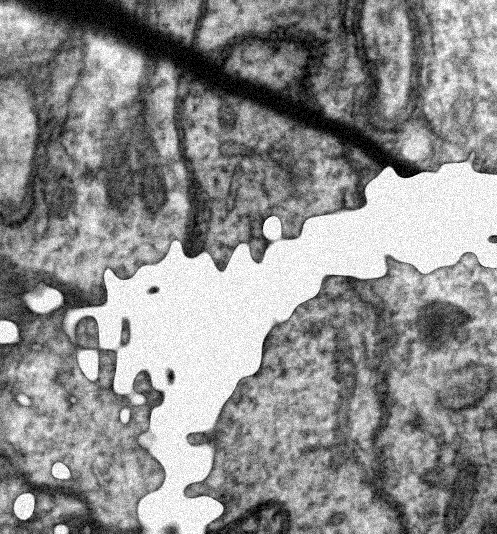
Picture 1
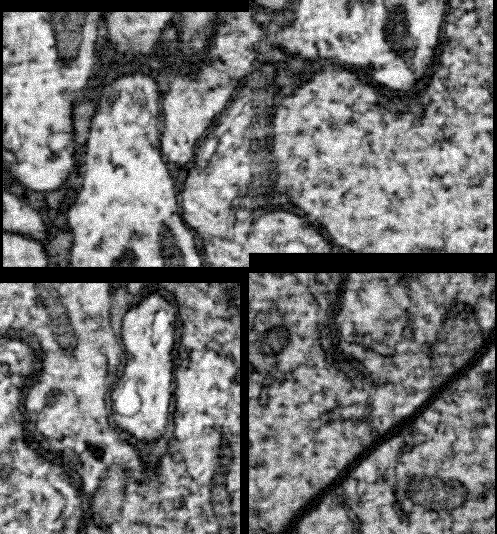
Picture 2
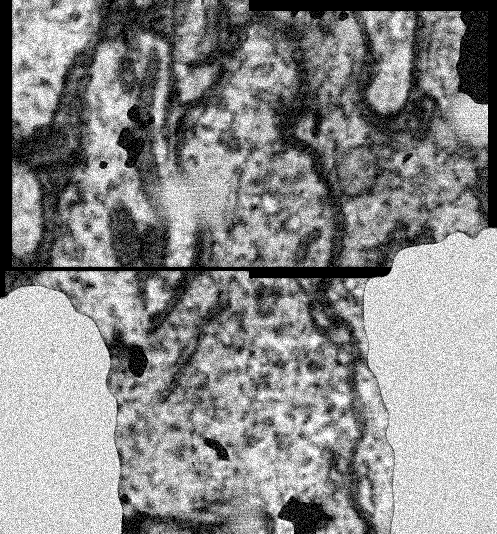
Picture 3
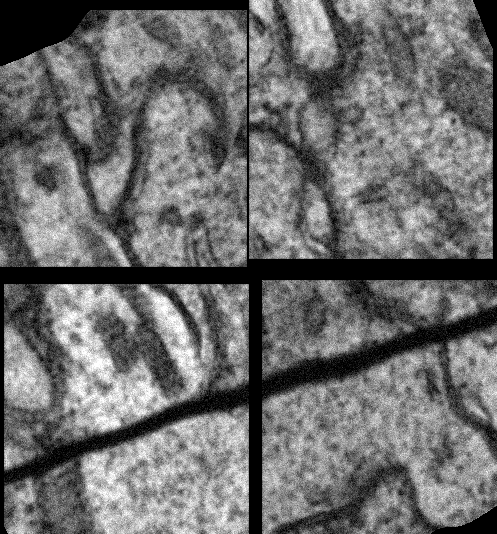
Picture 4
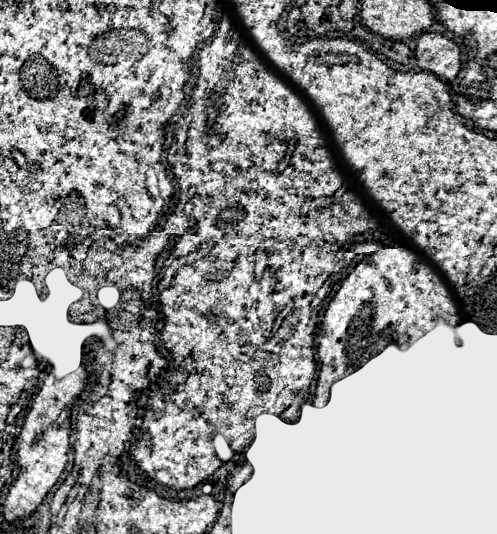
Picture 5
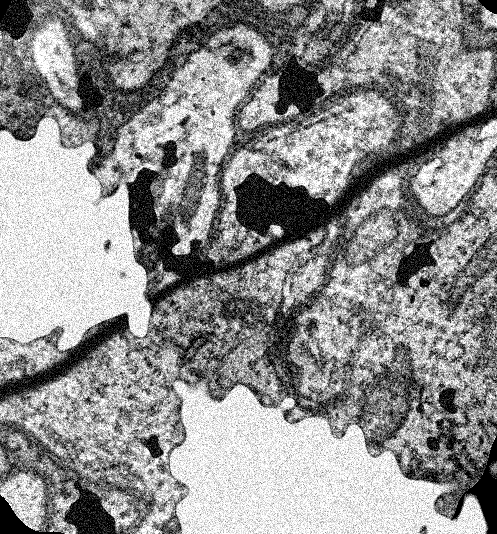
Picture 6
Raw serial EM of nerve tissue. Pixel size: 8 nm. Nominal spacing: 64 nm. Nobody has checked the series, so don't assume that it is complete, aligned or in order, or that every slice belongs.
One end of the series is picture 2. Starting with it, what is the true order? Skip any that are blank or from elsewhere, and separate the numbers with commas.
2, 6, 4, 3, 5, 1

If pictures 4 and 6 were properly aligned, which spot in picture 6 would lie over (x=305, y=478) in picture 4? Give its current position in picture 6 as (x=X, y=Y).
(x=76, y=424)

